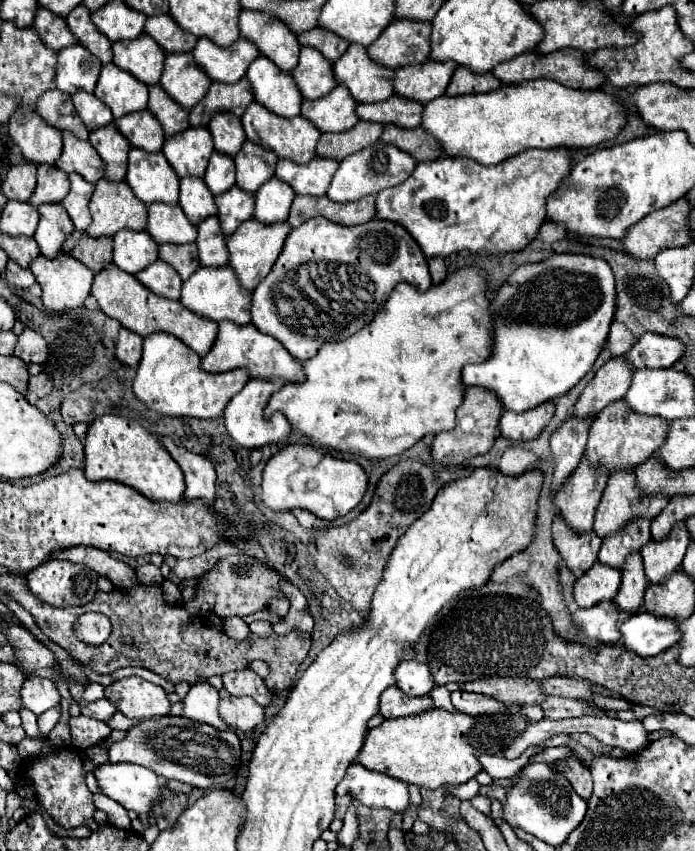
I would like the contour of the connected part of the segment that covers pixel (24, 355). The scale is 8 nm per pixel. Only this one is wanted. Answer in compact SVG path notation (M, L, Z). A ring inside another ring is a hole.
M25 328L17 338L13 354L25 364L43 364L47 360L47 344L43 336L35 334L31 328Z

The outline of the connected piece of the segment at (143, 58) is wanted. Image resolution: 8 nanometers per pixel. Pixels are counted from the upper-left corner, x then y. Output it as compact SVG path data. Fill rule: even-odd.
M147 34L135 40L113 44L113 64L133 74L137 80L141 80L147 86L159 82L163 72L163 62L165 62L165 52Z

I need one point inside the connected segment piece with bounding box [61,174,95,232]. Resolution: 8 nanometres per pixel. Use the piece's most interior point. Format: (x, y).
(76, 202)

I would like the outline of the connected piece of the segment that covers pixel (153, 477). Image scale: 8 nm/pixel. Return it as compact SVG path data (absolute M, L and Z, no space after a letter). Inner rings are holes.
M115 414L99 416L87 432L85 462L85 478L91 482L115 480L135 488L153 502L161 500L177 504L183 500L185 478L179 464L171 458L167 448L151 432L147 432L139 422L131 418Z

